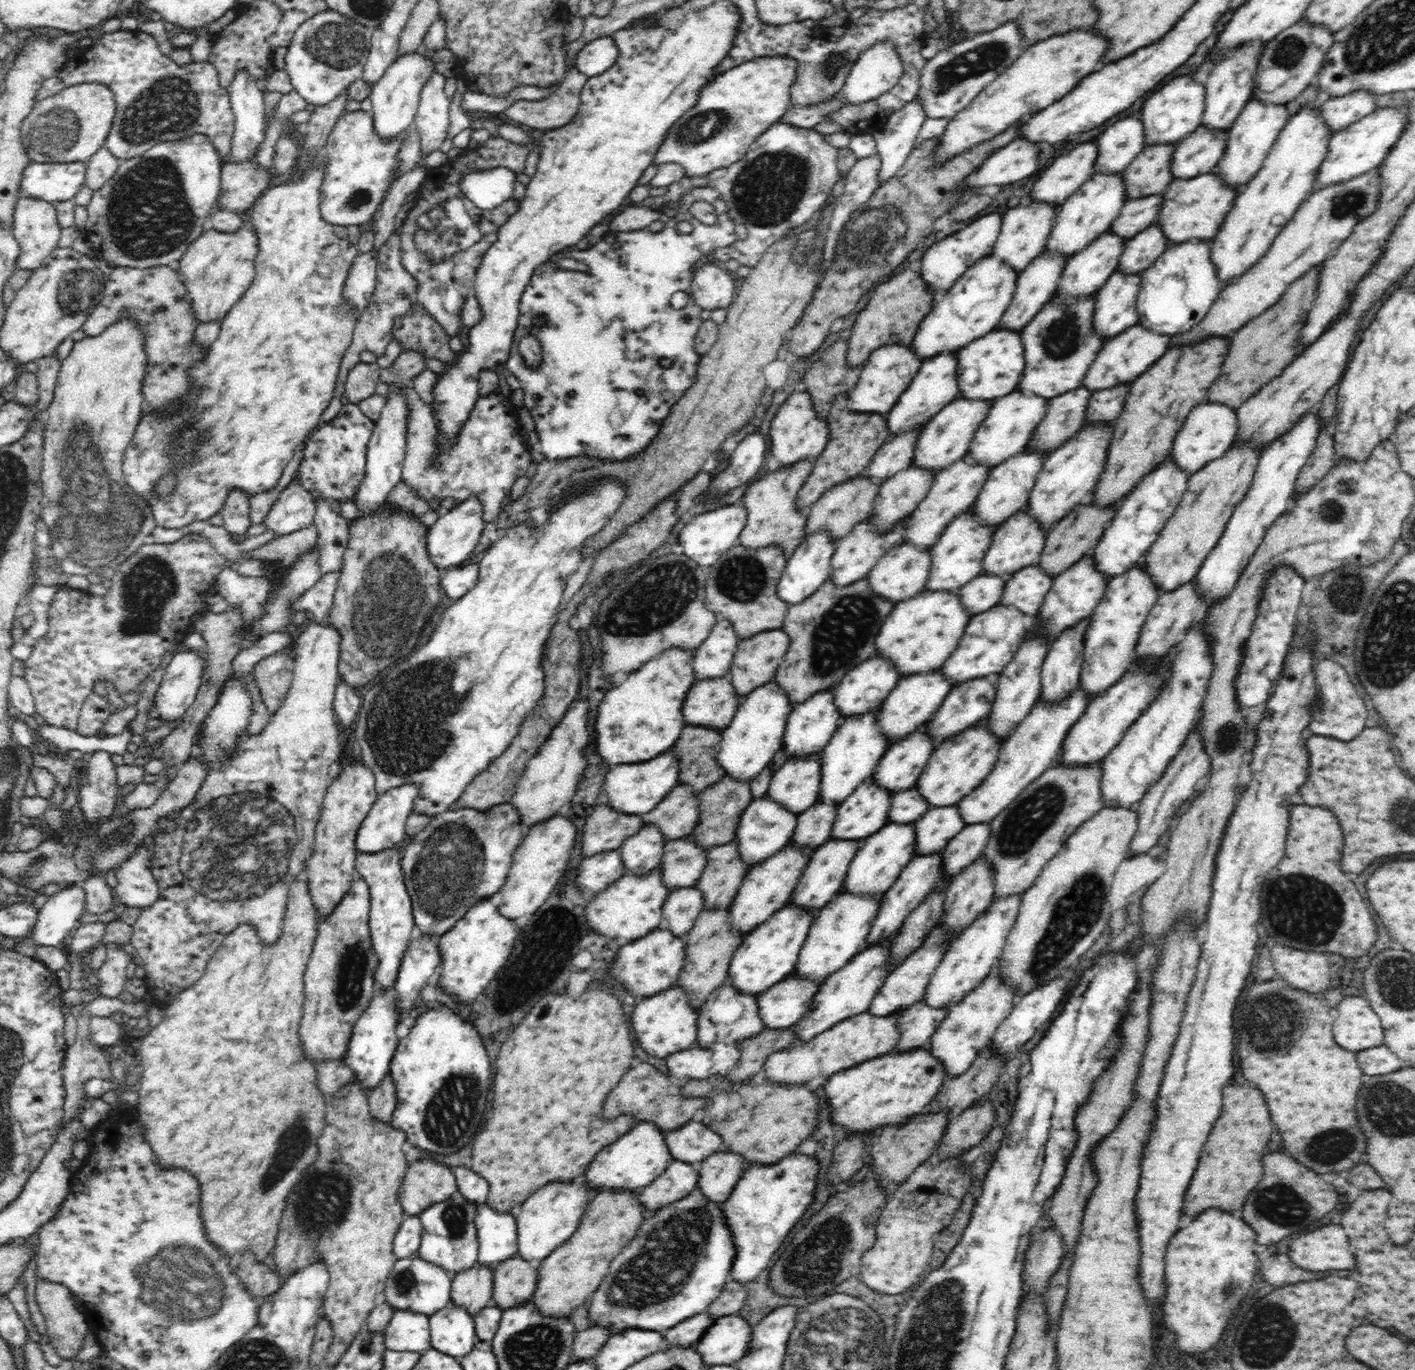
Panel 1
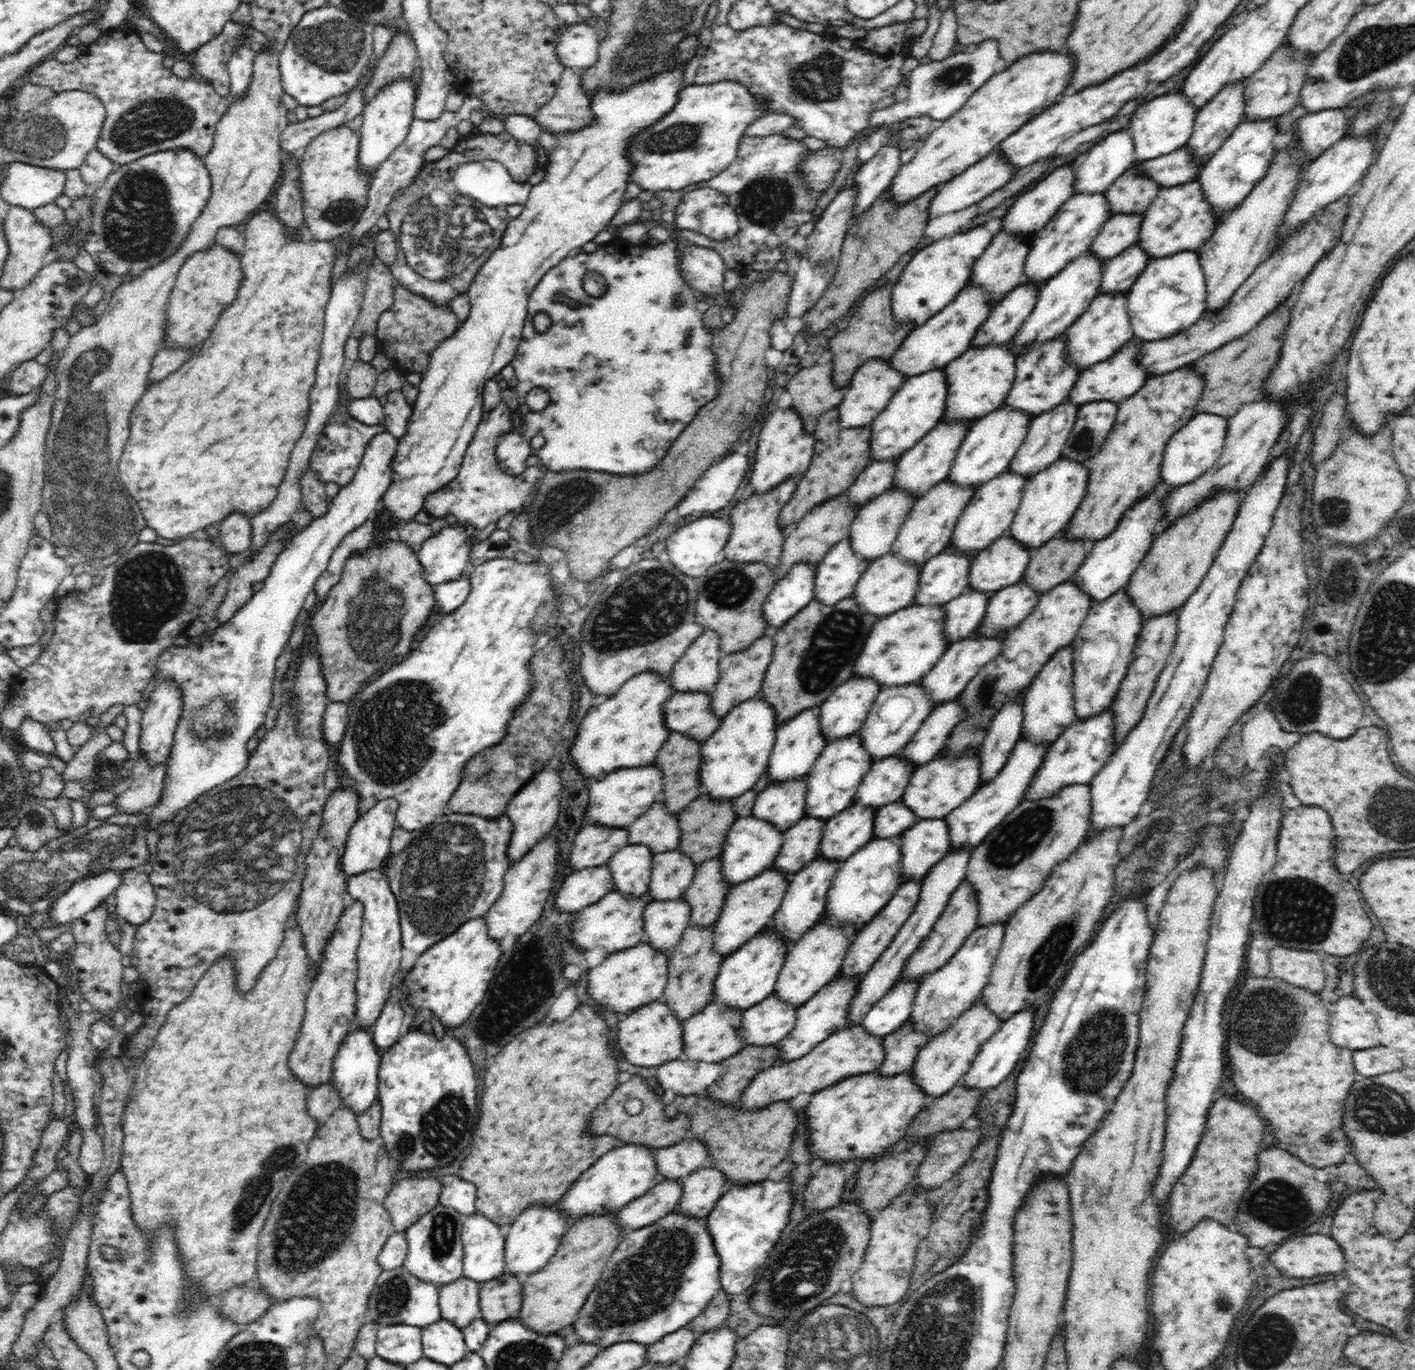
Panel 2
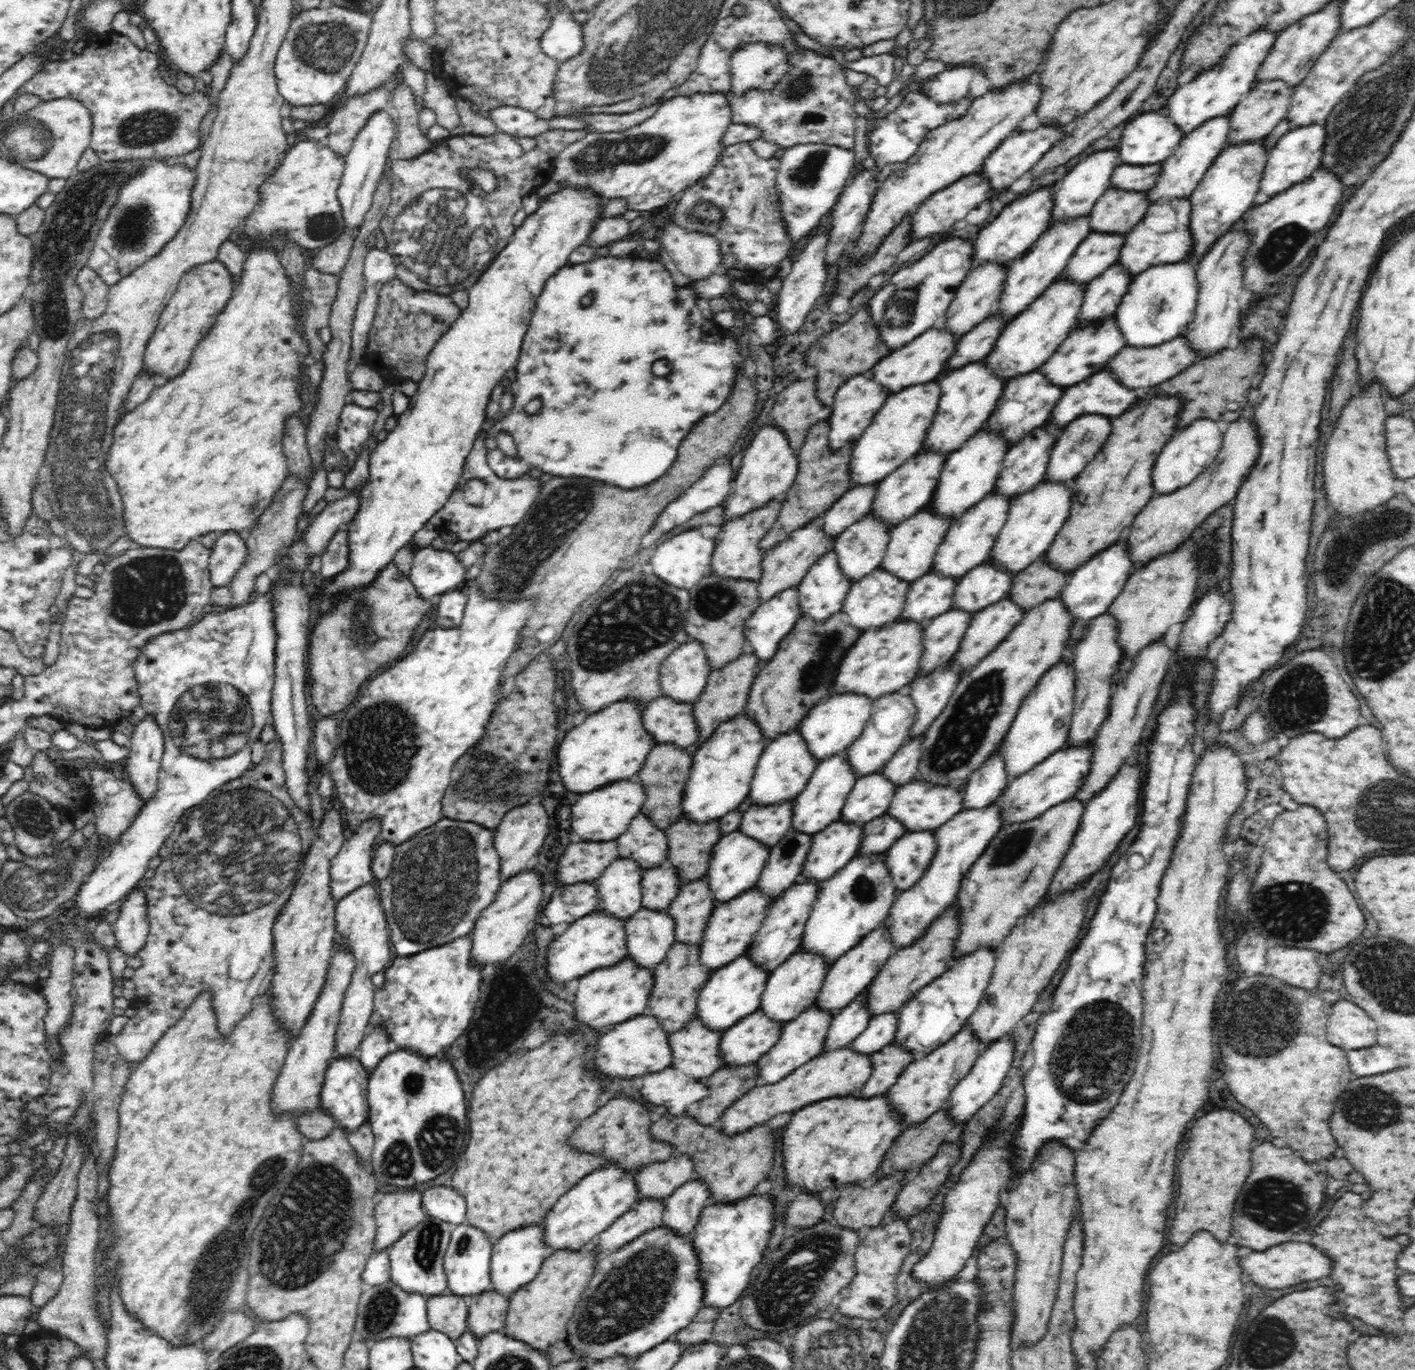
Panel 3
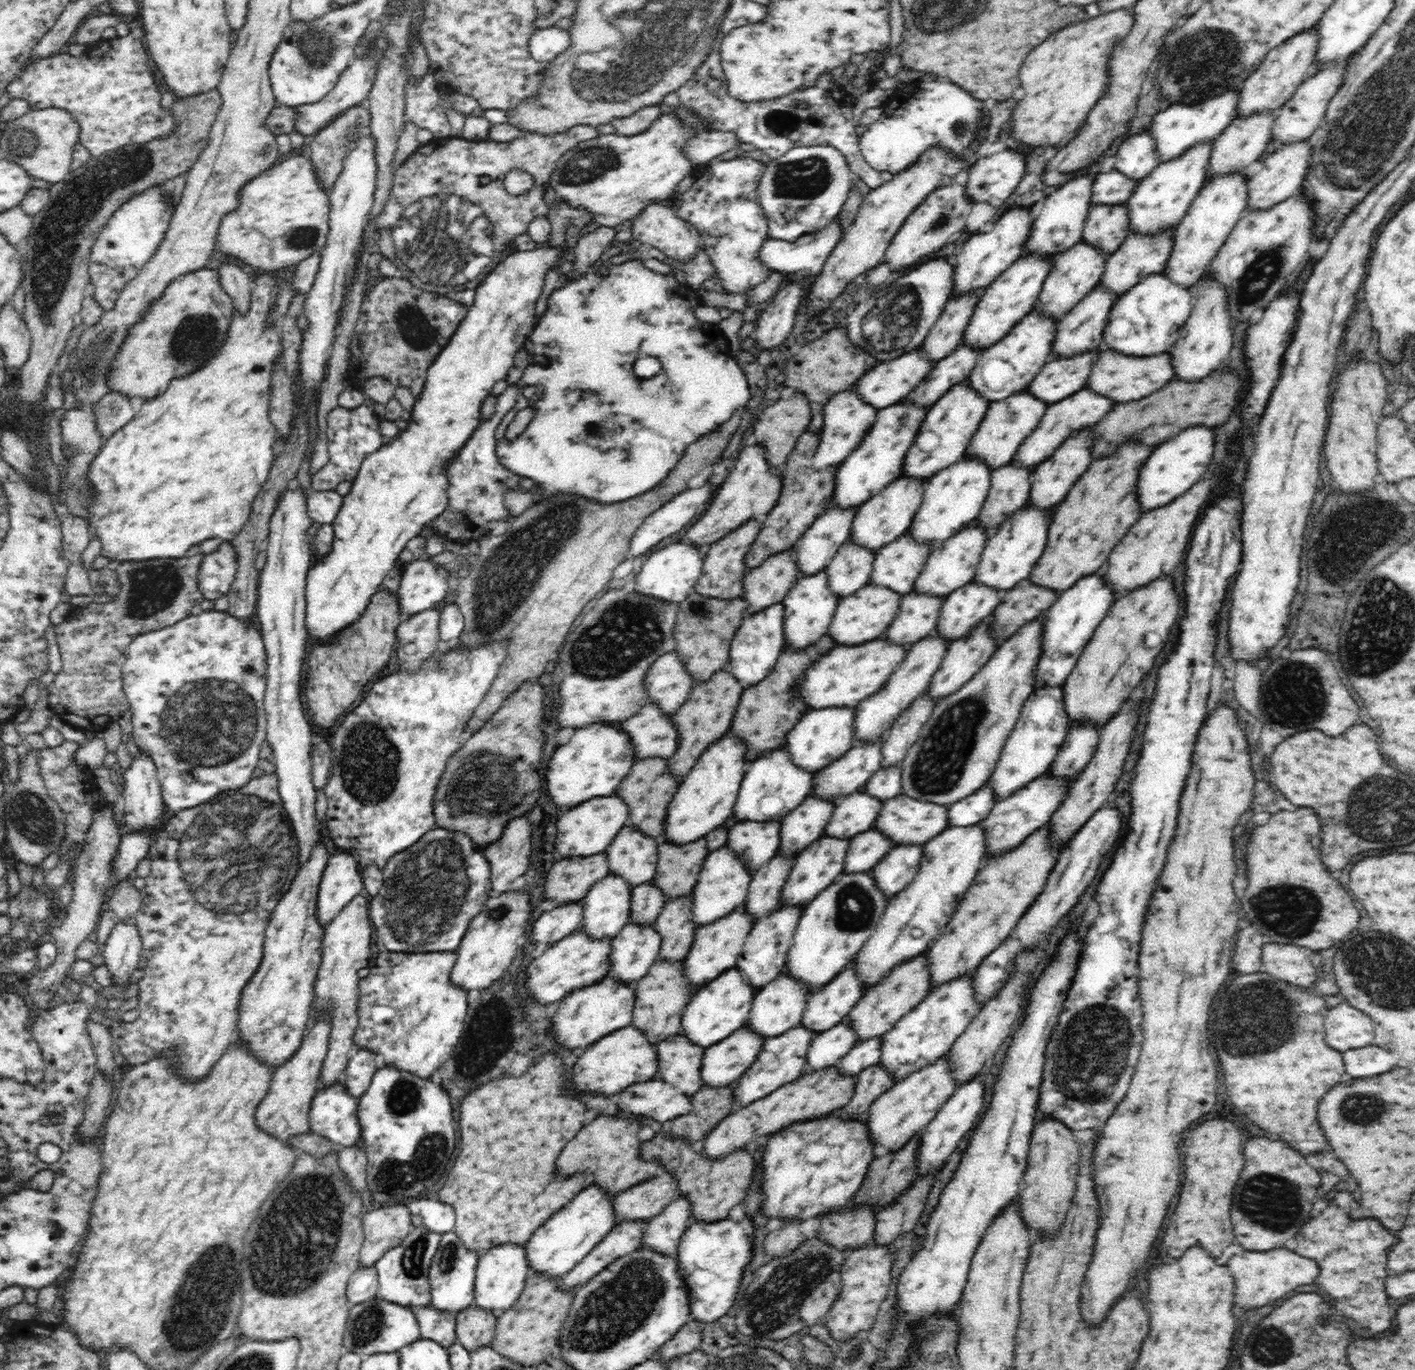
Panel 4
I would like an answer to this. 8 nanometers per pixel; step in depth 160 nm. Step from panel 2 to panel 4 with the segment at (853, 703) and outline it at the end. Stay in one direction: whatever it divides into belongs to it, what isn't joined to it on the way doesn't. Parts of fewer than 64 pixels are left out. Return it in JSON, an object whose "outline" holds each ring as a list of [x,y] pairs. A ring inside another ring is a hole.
{"outline":[[[855,707],[810,709],[787,732],[786,751],[791,762],[798,768],[817,774],[821,769],[830,766],[835,760],[844,756],[848,750],[856,746],[854,738]]]}

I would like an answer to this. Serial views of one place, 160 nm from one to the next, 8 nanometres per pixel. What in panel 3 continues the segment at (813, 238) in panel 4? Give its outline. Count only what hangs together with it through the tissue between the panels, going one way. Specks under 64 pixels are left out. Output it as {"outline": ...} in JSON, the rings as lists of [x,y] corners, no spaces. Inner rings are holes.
{"outline":[[[875,167],[872,170],[863,168],[863,171],[853,176],[849,180],[846,188],[842,191],[833,211],[828,214],[829,237],[825,246],[826,265],[834,264],[834,262],[838,263],[840,256],[844,254],[844,250],[847,250],[848,242],[856,240],[860,236],[861,230],[863,229],[862,224],[866,220],[875,192],[880,186],[880,183],[874,179],[879,172],[880,170],[877,170]]]}

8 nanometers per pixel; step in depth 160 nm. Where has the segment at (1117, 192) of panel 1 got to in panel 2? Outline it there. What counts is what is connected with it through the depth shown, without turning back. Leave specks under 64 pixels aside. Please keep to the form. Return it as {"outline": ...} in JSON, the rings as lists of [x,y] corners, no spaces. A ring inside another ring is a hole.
{"outline":[[[1097,191],[1096,194],[1087,192],[1073,194],[1032,240],[1026,264],[1024,264],[1025,282],[1042,286],[1049,278],[1064,270],[1072,259],[1087,253],[1091,242],[1099,235],[1100,229],[1111,216],[1106,191]]]}

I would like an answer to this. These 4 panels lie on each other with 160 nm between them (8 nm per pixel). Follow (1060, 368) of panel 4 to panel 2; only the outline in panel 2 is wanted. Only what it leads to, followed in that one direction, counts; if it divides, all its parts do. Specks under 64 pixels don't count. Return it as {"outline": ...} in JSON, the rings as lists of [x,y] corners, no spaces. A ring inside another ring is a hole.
{"outline":[[[1100,293],[1086,309],[1086,312],[1081,314],[1072,326],[1068,327],[1066,335],[1067,354],[1070,354],[1071,362],[1074,362],[1079,370],[1084,371],[1092,364],[1104,362],[1104,359],[1110,358],[1134,337],[1127,313],[1126,293]]]}

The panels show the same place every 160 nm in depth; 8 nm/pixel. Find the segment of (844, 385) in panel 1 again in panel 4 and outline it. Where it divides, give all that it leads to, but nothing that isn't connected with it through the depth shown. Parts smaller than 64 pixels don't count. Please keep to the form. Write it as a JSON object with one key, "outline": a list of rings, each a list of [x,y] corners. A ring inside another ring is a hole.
{"outline":[[[797,390],[789,399],[779,398],[775,404],[763,410],[754,424],[754,440],[756,440],[755,444],[763,446],[770,467],[783,467],[790,451],[796,446],[799,436],[806,431],[810,420],[811,410],[808,399],[805,394]]]}

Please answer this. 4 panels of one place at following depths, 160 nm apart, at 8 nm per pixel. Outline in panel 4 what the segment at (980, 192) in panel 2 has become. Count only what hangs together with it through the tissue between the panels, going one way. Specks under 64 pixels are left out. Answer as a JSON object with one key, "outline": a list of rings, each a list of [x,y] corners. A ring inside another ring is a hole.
{"outline":[[[959,182],[947,187],[938,187],[927,194],[927,197],[909,215],[905,227],[897,231],[887,246],[884,264],[888,265],[891,271],[901,271],[906,266],[919,264],[926,254],[944,248],[944,244],[948,244],[954,234],[965,230],[965,222],[972,205],[966,196],[965,186]]]}

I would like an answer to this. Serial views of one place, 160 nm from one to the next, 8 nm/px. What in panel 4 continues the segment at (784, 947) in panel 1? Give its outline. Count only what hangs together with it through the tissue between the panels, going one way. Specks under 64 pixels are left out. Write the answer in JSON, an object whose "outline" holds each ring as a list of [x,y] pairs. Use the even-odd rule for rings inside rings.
{"outline":[[[736,968],[727,970],[709,984],[696,989],[684,1010],[681,1033],[692,1044],[706,1049],[720,1040],[728,1038],[738,1028],[747,1024],[756,993],[756,989],[752,989],[744,981],[740,970]]]}

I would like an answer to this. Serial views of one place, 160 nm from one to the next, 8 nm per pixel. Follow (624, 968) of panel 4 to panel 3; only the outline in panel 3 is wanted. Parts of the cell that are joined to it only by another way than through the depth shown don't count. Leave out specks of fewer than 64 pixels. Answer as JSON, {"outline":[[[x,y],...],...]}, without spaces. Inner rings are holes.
{"outline":[[[641,908],[626,919],[628,955],[640,967],[655,969],[675,943],[675,922],[667,911]]]}

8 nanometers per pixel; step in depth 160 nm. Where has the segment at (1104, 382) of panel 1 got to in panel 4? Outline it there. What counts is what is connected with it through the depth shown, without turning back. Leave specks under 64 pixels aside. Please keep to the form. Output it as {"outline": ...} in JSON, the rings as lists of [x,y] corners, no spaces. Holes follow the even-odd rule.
{"outline":[[[1082,388],[1074,392],[1074,394],[1070,394],[1064,400],[1048,405],[1040,424],[1024,439],[1024,442],[1014,453],[1011,462],[1016,467],[1035,469],[1041,462],[1050,458],[1051,454],[1056,452],[1056,448],[1063,444],[1066,438],[1070,438],[1074,432],[1078,432],[1082,428],[1093,426],[1095,422],[1104,418],[1104,415],[1108,414],[1114,408],[1114,405],[1116,405],[1116,402],[1092,392],[1089,388]]]}

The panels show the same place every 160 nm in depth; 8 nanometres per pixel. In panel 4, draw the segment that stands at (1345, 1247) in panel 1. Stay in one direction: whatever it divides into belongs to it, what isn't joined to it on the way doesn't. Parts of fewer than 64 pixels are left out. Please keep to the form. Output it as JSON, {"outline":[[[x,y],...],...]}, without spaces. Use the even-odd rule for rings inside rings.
{"outline":[[[1286,1248],[1266,1252],[1245,1250],[1244,1254],[1240,1254],[1240,1256],[1232,1256],[1226,1264],[1232,1272],[1232,1278],[1236,1284],[1234,1304],[1242,1310],[1260,1308],[1264,1304],[1270,1304],[1270,1302],[1286,1296],[1290,1290],[1294,1290],[1298,1286],[1312,1284],[1320,1272],[1316,1262],[1312,1262],[1310,1258],[1302,1258],[1302,1256],[1298,1256]]]}

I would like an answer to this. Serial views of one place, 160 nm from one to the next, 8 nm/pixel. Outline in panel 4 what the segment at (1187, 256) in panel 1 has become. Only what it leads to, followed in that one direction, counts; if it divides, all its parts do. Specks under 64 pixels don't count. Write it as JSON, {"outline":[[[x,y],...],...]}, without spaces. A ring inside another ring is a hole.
{"outline":[[[1163,272],[1142,278],[1117,297],[1103,332],[1103,347],[1126,356],[1150,356],[1169,352],[1192,312],[1188,288],[1174,284]]]}

